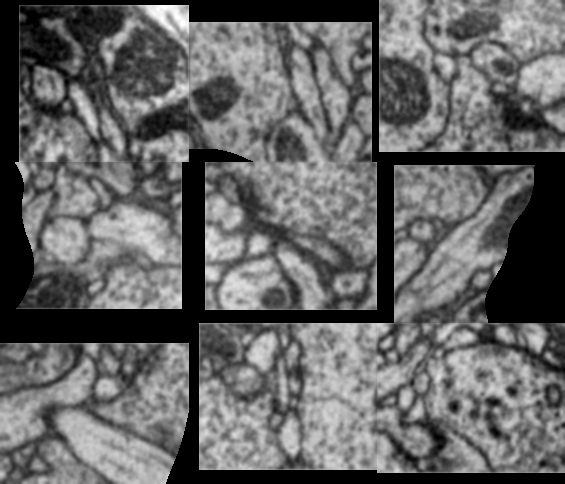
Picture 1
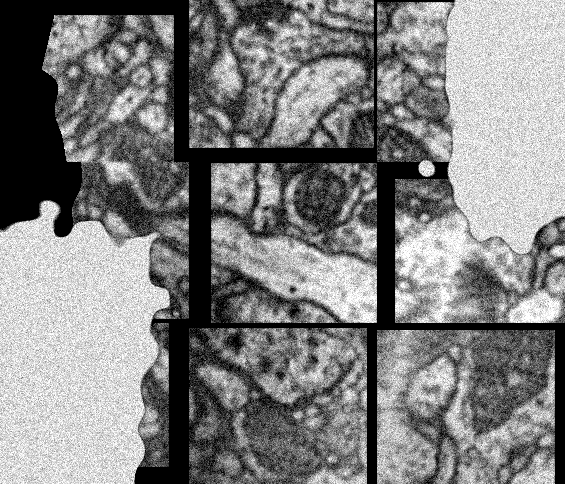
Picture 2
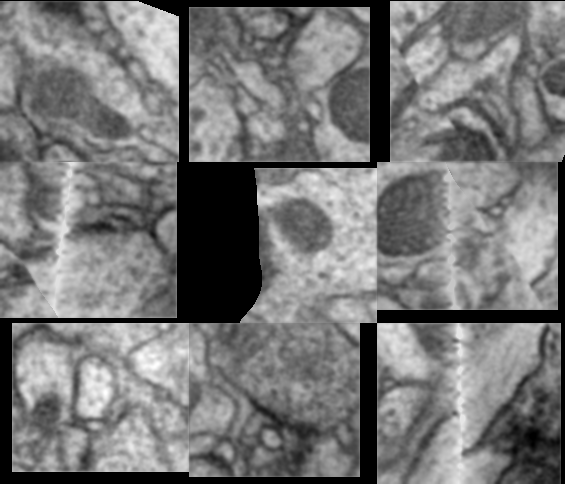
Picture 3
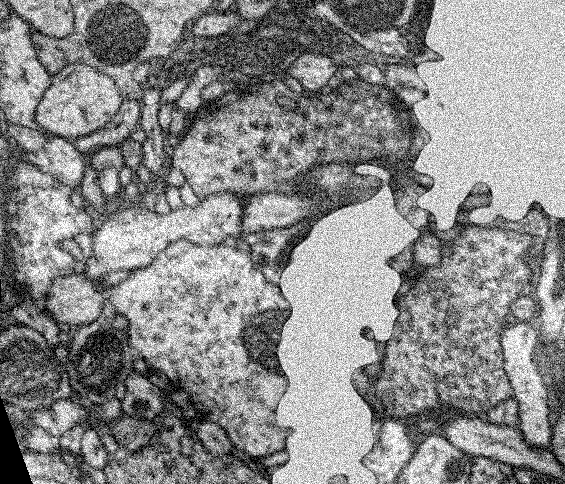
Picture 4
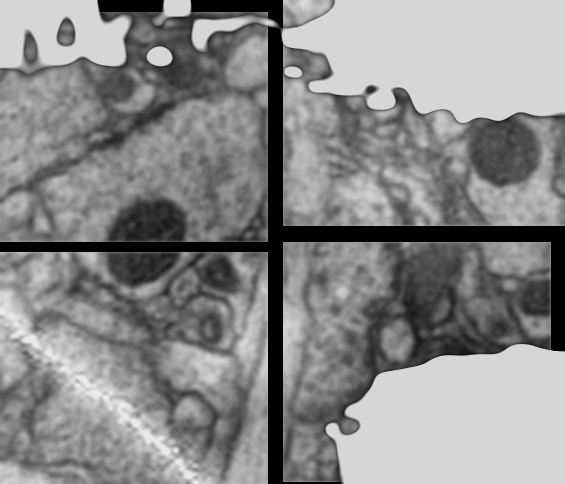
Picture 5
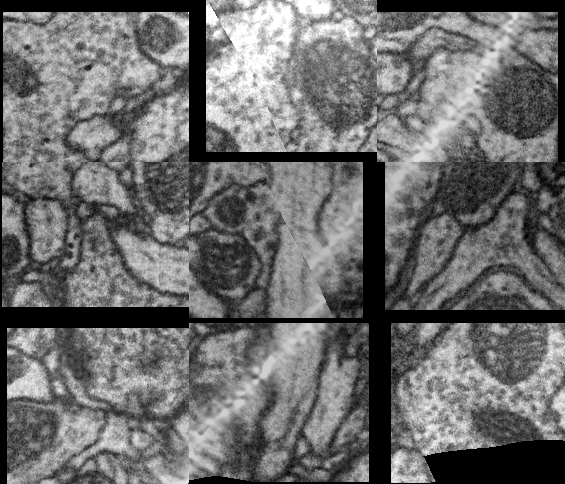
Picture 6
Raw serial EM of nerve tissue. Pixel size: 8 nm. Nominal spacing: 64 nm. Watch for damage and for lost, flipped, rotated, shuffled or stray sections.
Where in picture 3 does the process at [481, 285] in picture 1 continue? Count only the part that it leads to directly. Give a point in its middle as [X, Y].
[261, 456]

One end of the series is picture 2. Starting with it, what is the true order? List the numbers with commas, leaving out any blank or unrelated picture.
2, 6, 3, 5, 4, 1

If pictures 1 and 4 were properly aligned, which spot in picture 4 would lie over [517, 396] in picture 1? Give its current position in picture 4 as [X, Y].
[258, 128]

